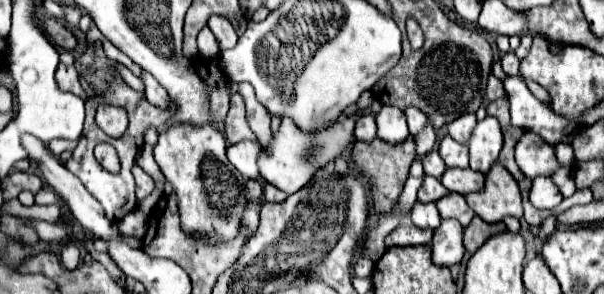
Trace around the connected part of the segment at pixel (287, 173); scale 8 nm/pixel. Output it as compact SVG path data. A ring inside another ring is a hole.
M343 116L343 120L333 122L329 128L321 130L319 134L303 134L293 124L291 118L283 118L277 136L273 136L271 144L265 150L261 150L261 156L259 156L259 162L257 162L263 180L273 184L275 188L283 190L285 194L297 192L299 188L303 188L309 182L309 178L319 168L327 166L339 154L343 154L343 150L351 142L353 128L355 128L355 116Z

